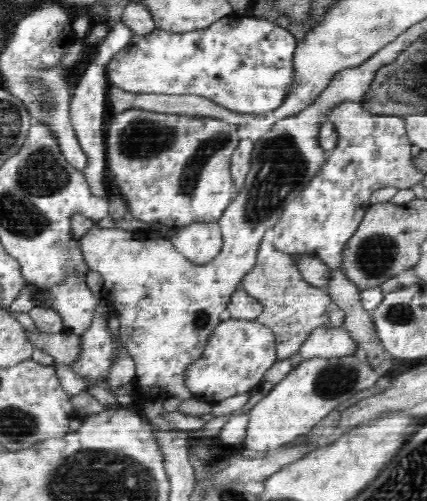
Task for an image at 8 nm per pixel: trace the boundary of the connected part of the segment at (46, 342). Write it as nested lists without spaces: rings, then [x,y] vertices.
[[[27,331],[32,346],[45,350],[55,358],[55,363],[69,365],[73,363],[80,354],[80,339],[78,334],[65,331],[58,334],[36,333]]]

